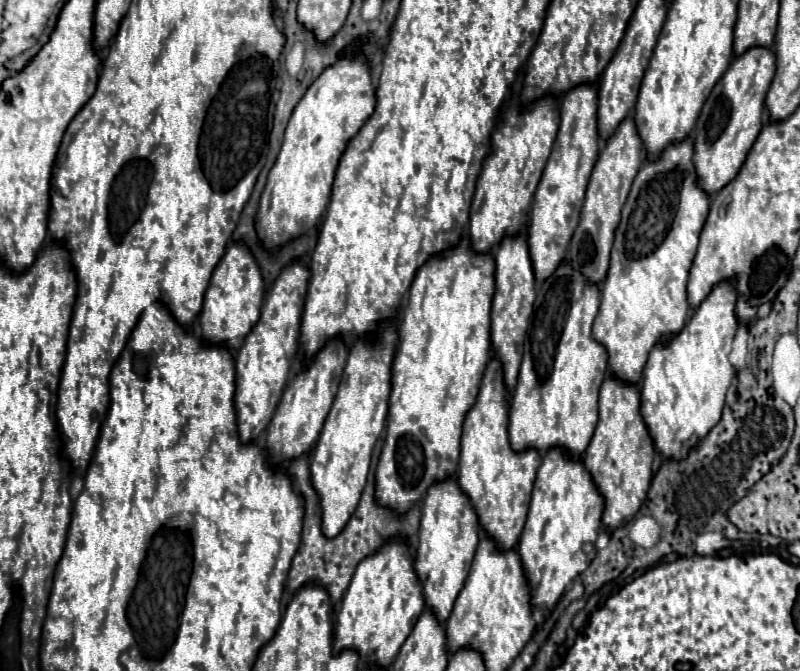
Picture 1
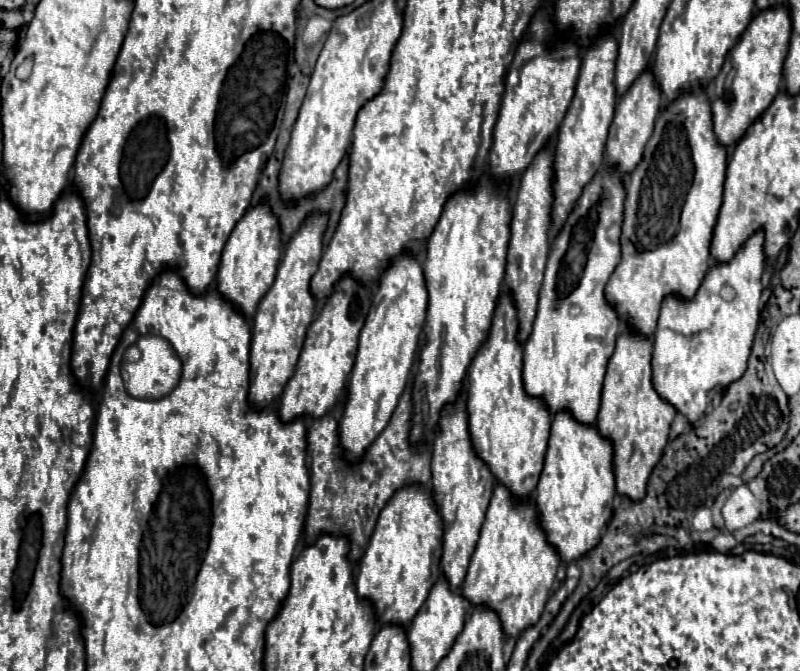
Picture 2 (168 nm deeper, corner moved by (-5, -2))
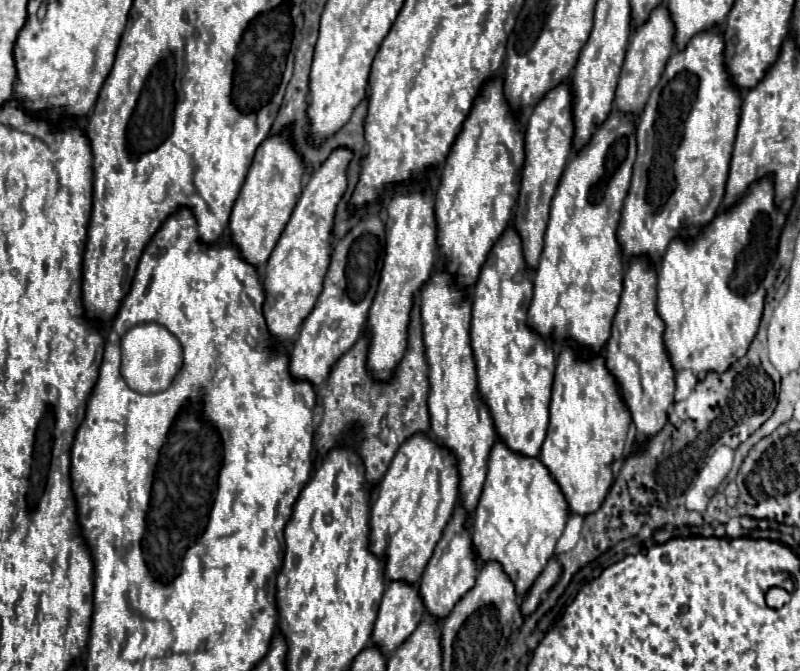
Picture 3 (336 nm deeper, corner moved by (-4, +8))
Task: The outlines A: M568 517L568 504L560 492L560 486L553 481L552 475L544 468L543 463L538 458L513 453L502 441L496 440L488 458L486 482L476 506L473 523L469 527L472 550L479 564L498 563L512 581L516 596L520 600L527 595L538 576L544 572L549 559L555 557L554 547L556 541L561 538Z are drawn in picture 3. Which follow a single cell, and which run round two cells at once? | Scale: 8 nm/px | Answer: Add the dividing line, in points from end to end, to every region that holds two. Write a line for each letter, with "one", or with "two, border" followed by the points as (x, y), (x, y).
A: one

